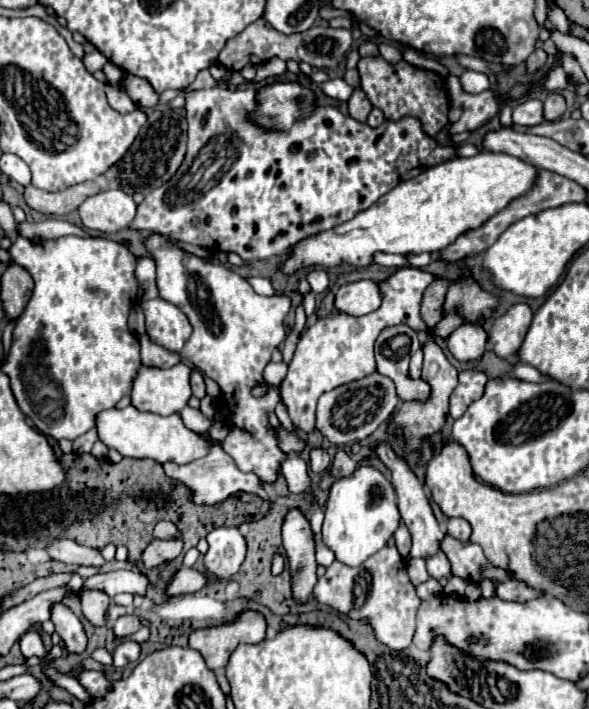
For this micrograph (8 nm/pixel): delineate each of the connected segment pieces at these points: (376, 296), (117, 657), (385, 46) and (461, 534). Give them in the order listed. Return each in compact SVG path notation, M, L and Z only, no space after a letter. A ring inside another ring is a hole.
M365 279L343 285L335 297L335 307L349 315L367 315L379 309L381 299L377 281Z
M133 641L117 645L117 649L113 653L113 665L115 667L125 667L127 663L137 661L139 659L139 651L141 651L141 647L137 643L133 643Z
M379 43L378 50L380 55L392 64L396 64L403 59L401 51L390 43Z
M451 517L447 521L447 535L451 535L457 541L467 541L471 535L471 525L461 517Z

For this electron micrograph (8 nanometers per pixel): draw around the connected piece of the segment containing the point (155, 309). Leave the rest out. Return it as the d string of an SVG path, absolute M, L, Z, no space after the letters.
M155 297L143 303L143 311L147 337L151 337L157 345L163 345L167 351L179 353L183 343L191 337L191 323L179 307Z

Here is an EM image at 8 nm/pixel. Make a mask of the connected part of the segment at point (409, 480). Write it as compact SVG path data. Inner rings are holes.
M379 443L375 447L375 453L377 457L389 467L391 471L391 481L395 485L395 491L397 491L397 505L399 505L399 513L401 513L401 519L405 521L409 533L411 533L411 539L413 539L413 545L411 545L408 558L426 558L433 557L437 551L441 551L441 541L445 537L445 533L439 529L439 523L429 507L429 501L427 501L427 495L425 495L425 487L423 483L419 483L419 479L415 477L413 469L409 467L409 463L399 457L391 445L387 443Z

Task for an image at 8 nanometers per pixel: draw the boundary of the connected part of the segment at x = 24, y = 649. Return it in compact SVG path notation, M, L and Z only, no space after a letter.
M27 631L23 637L21 637L21 653L25 659L29 657L39 657L43 659L45 657L45 647L41 643L41 637L37 631Z

